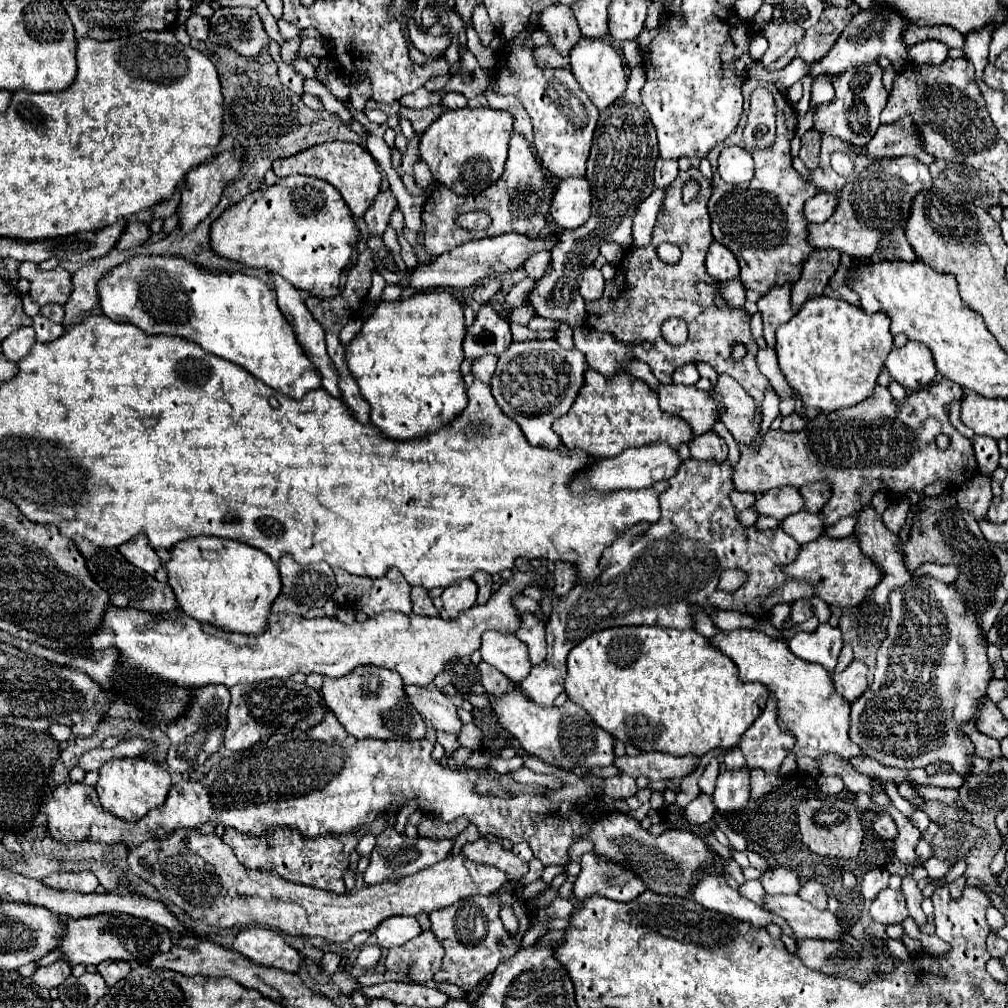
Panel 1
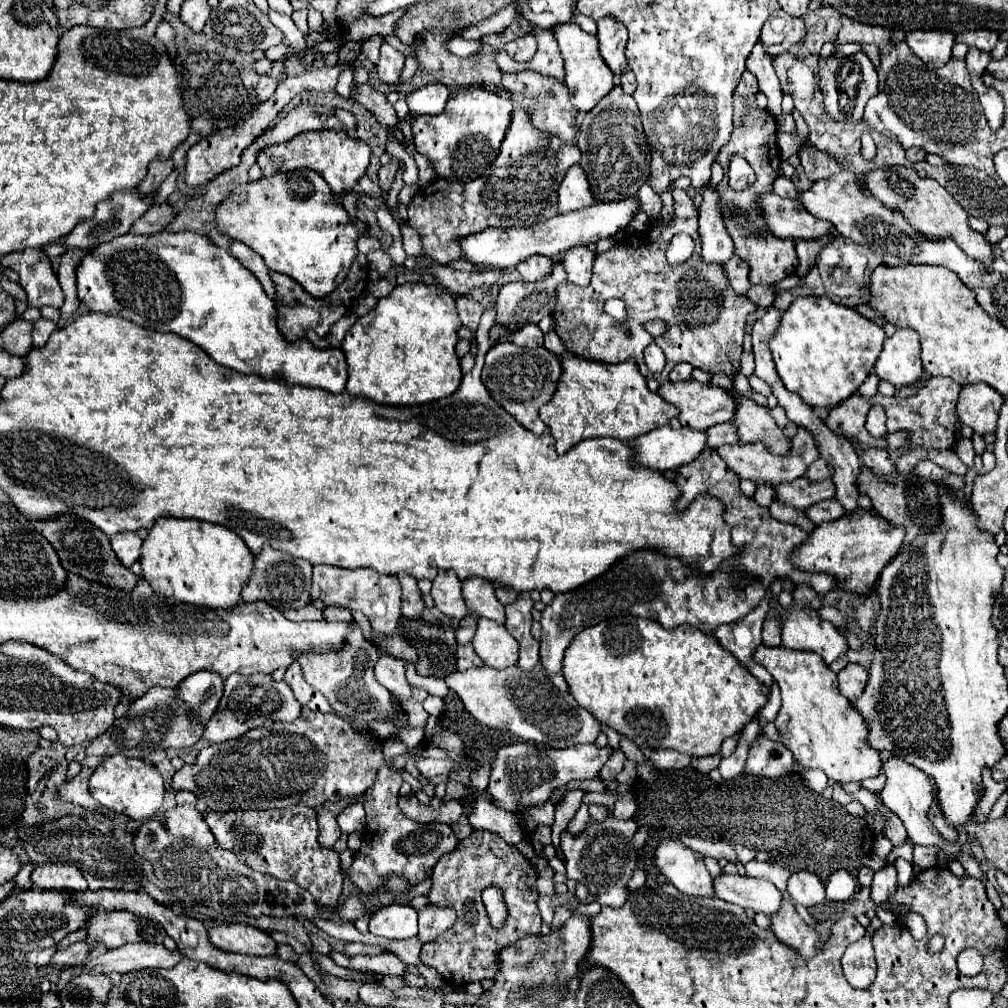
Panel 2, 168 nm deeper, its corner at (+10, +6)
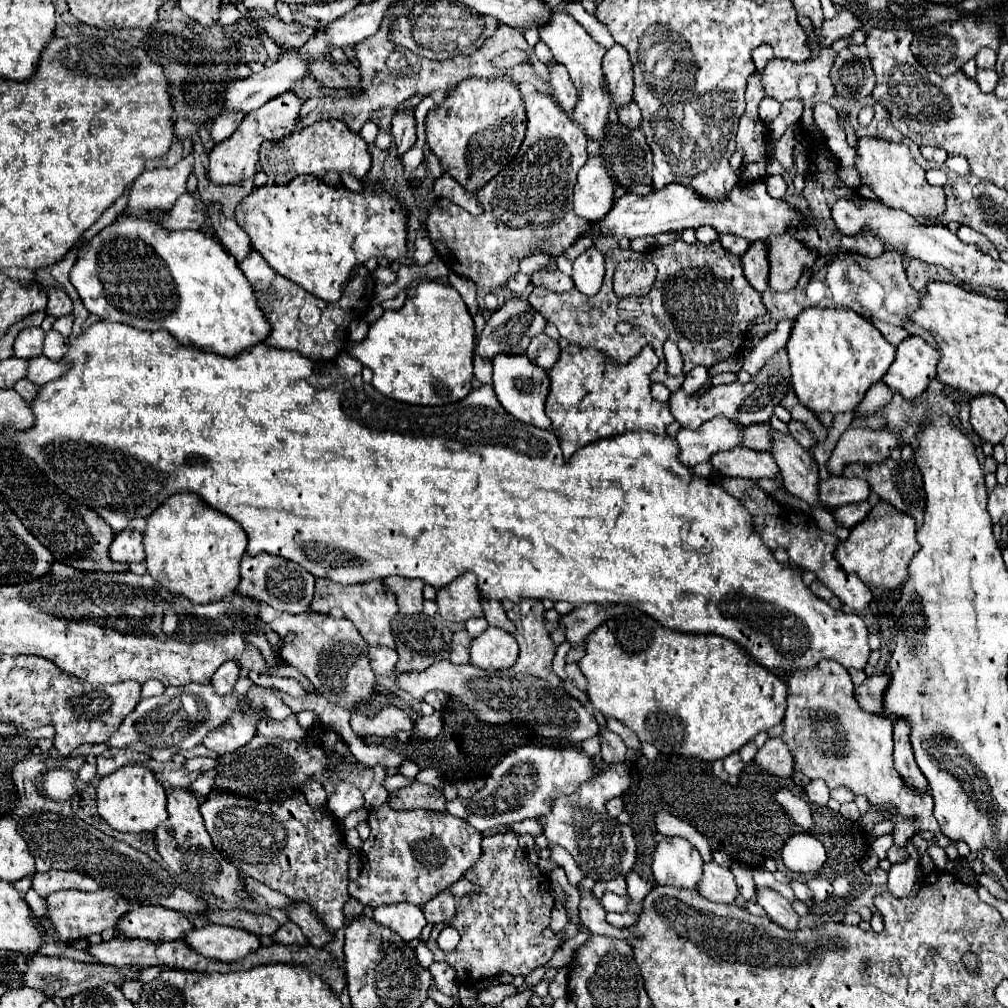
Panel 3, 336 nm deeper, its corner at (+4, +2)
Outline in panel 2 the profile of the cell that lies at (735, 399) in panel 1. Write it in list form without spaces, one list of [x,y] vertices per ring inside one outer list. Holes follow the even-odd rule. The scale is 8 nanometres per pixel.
[[[748,397],[738,399],[738,409],[734,415],[734,425],[740,435],[740,443],[764,443],[772,455],[782,455],[790,451],[790,439],[778,429],[776,421],[770,417],[768,409],[760,407]]]

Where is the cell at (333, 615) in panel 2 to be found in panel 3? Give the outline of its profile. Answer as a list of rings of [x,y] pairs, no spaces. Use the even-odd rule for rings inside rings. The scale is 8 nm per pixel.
[[[260,605],[258,617],[262,617],[262,621],[266,621],[266,625],[270,625],[270,629],[274,629],[278,635],[286,635],[290,631],[296,633],[294,641],[280,649],[282,659],[300,669],[310,679],[316,693],[326,697],[330,703],[352,711],[356,705],[376,695],[376,675],[370,667],[368,655],[370,645],[366,639],[362,639],[360,631],[352,621],[336,619],[316,611],[292,615],[270,609],[270,605]]]

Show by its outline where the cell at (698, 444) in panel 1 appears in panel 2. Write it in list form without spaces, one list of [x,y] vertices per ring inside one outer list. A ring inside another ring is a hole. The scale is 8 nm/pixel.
[[[722,423],[722,425],[714,425],[706,431],[708,435],[708,447],[720,447],[720,445],[736,445],[738,441],[738,433],[736,427],[732,423]]]

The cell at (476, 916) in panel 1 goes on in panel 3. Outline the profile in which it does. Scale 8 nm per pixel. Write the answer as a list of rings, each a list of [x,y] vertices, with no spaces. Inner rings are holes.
[[[496,833],[496,835],[484,837],[482,855],[480,855],[478,863],[472,869],[464,871],[462,877],[468,879],[472,885],[476,885],[478,891],[472,893],[472,895],[464,895],[456,903],[458,905],[458,915],[452,921],[452,927],[462,937],[458,949],[450,955],[440,951],[438,943],[436,943],[438,937],[430,937],[428,943],[426,943],[428,949],[434,953],[434,961],[446,961],[454,967],[460,985],[474,987],[482,979],[498,977],[502,973],[526,977],[534,969],[546,965],[552,959],[552,955],[556,953],[560,943],[552,941],[552,939],[546,939],[542,935],[542,931],[550,925],[550,911],[554,907],[554,897],[552,897],[552,891],[550,891],[550,879],[548,879],[546,873],[542,873],[538,869],[538,865],[534,865],[528,859],[528,853],[524,849],[520,849],[516,833]]]

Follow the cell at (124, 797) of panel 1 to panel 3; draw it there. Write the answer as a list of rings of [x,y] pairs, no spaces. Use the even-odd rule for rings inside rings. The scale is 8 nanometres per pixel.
[[[142,765],[120,767],[112,775],[100,779],[96,791],[98,791],[98,799],[96,799],[98,813],[116,831],[126,831],[126,833],[154,831],[168,817],[166,791],[148,767]]]

